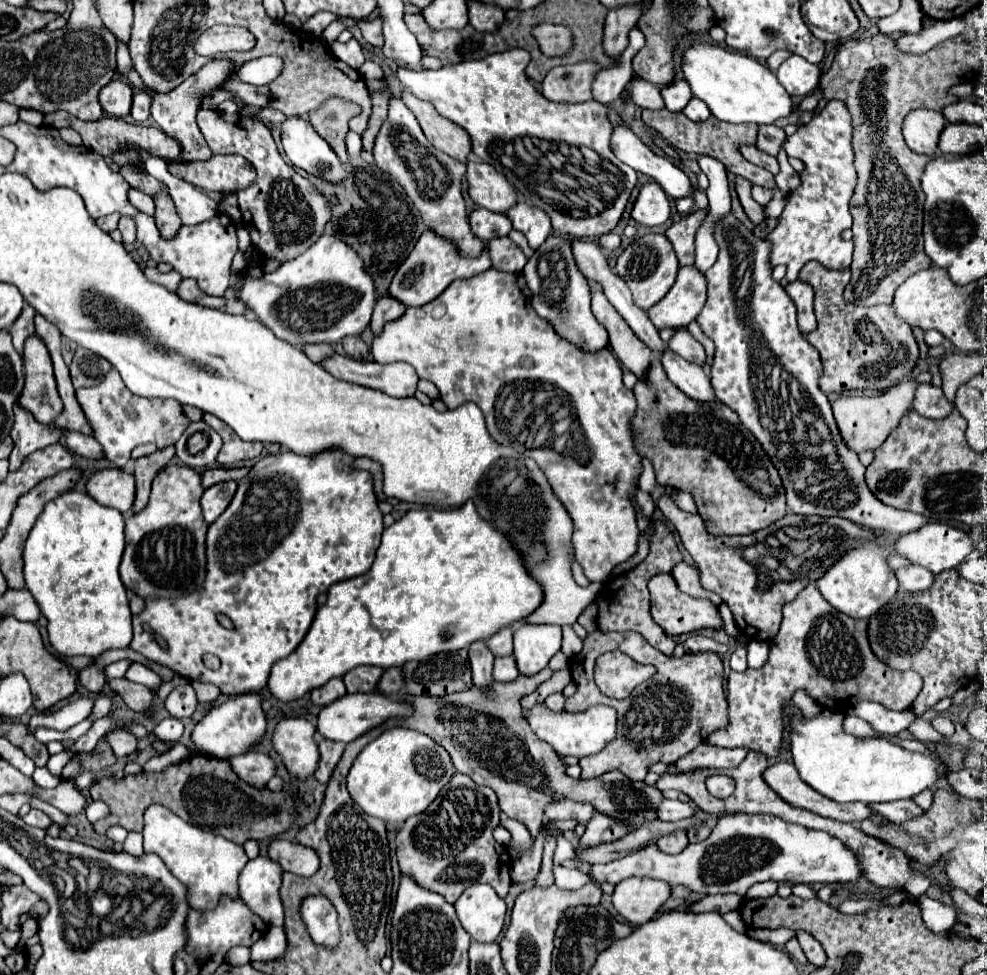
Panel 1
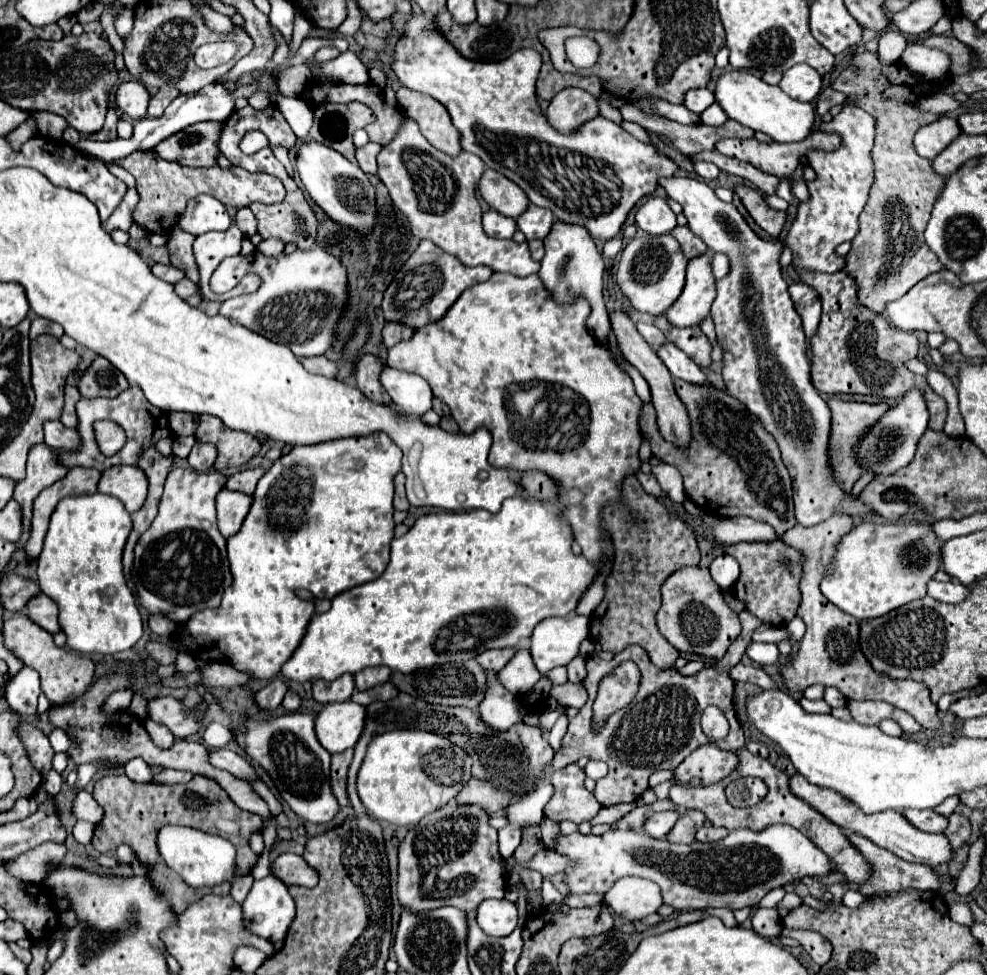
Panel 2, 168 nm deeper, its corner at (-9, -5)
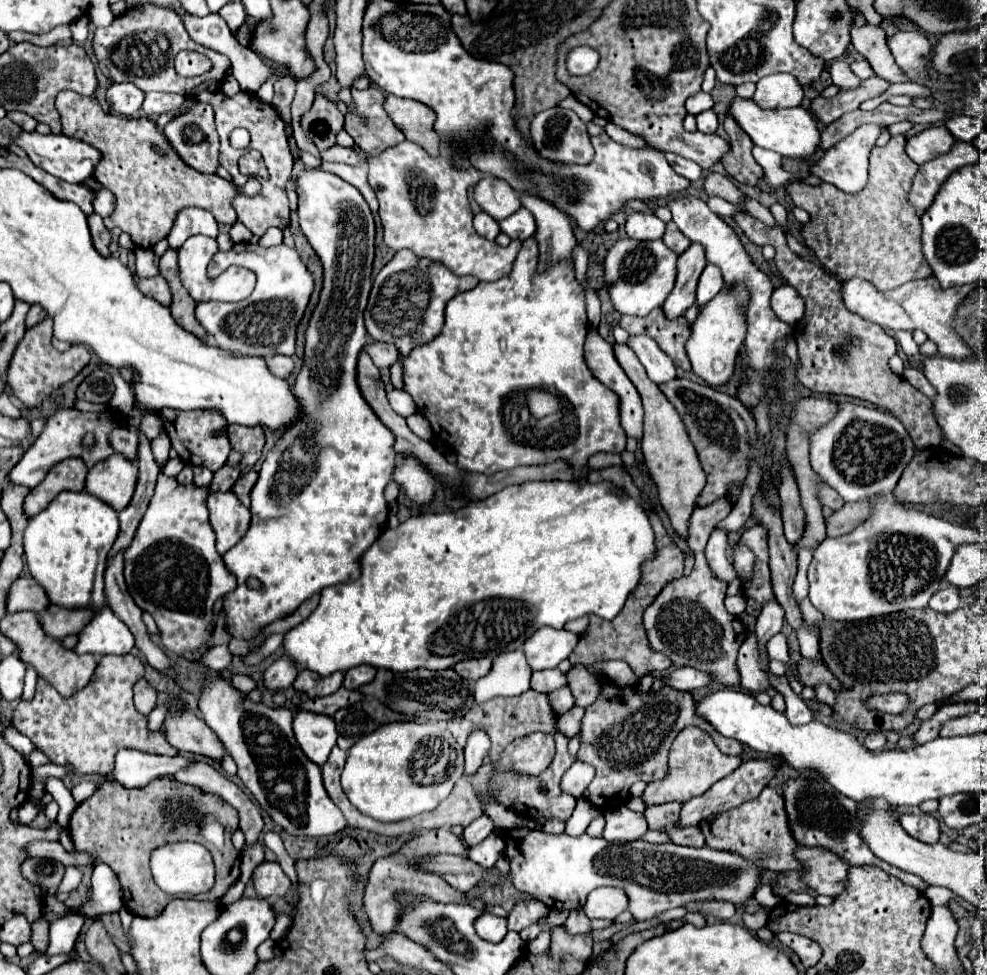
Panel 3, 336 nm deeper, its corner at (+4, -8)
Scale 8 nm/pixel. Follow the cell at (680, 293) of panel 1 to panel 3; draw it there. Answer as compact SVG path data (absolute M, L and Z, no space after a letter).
M692 244L682 256L678 256L676 286L662 306L668 320L682 316L690 306L696 304L696 284L706 264L708 262L700 244Z

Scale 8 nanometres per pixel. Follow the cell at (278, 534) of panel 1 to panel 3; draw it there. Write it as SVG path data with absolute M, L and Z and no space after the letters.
M306 168L298 174L296 194L300 228L324 264L324 288L306 330L304 366L294 382L294 392L298 392L302 410L308 412L308 416L304 416L302 424L290 428L290 432L284 432L274 448L266 454L258 482L250 492L250 528L244 538L222 556L226 568L238 580L236 590L224 596L224 626L232 638L246 642L252 642L274 620L290 616L304 600L320 594L324 588L358 580L362 574L362 554L382 534L382 528L386 528L388 504L384 500L384 488L392 480L392 466L396 464L394 434L362 400L354 380L356 360L366 344L362 314L372 288L372 212L356 186L320 168Z

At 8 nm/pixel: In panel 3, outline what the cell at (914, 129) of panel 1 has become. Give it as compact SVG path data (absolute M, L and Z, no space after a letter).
M930 126L922 130L920 134L908 138L906 142L906 154L916 164L924 164L944 152L948 152L954 144L954 136L944 126Z

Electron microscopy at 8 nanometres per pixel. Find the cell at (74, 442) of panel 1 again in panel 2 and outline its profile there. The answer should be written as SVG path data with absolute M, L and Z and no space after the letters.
M45 421L43 425L45 445L51 449L77 449L79 447L79 433L75 429L67 429L61 421Z

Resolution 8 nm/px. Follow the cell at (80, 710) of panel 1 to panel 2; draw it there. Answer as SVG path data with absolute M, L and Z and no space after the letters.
M117 691L117 693L113 693L113 695L105 701L103 709L105 709L105 711L115 711L115 709L117 709L117 711L123 711L123 709L129 707L131 697L133 697L133 691Z

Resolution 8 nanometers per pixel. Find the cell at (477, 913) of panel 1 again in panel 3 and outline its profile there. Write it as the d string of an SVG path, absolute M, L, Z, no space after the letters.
M480 914L474 922L474 928L478 932L480 938L488 940L488 942L498 942L506 936L508 928L506 928L506 918L500 918L500 916L494 916L494 914Z

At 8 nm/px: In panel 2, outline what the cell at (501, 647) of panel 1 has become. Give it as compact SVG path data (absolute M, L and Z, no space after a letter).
M489 649L489 651L483 651L479 653L475 659L477 663L485 669L485 671L495 671L499 673L507 663L509 659L515 655L515 649Z

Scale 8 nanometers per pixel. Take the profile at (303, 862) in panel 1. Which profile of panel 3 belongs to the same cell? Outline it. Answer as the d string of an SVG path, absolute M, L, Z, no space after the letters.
M278 862L258 864L252 878L254 878L256 894L262 896L262 898L268 898L268 900L284 896L292 886L290 878L284 874L284 870L280 868Z

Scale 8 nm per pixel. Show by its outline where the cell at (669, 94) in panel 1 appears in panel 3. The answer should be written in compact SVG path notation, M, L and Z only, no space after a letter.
M698 92L698 94L694 94L694 96L690 96L686 100L686 110L688 110L688 114L694 114L696 116L696 114L700 114L704 110L710 110L712 104L714 104L714 100L712 100L710 94Z

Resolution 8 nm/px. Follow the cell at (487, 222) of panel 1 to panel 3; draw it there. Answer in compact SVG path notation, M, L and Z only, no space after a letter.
M480 212L480 214L474 216L474 228L476 228L476 232L478 232L480 236L484 236L484 238L488 238L488 240L494 240L494 238L500 234L498 222L496 222L492 216L488 216L486 212Z

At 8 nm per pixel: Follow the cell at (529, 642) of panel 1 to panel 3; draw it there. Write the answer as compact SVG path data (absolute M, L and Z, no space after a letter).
M550 626L538 628L524 644L528 666L532 670L556 668L564 658L570 656L576 642L578 642L578 636L564 628L560 630Z

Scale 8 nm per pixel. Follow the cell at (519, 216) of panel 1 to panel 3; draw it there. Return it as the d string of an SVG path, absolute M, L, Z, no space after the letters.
M520 208L518 212L502 220L500 228L512 240L528 240L536 232L536 222L534 222L534 216L526 208Z

